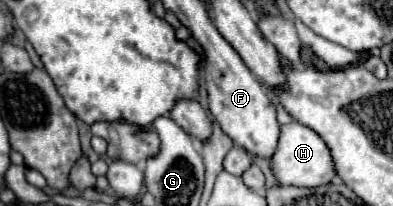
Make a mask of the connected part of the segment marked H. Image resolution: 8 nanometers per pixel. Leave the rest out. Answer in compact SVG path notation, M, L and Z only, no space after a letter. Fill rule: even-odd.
M288 123L280 125L280 139L276 145L276 151L270 157L270 169L280 185L294 185L294 187L318 187L324 183L330 183L334 173L332 157L326 147L326 143L302 123Z

